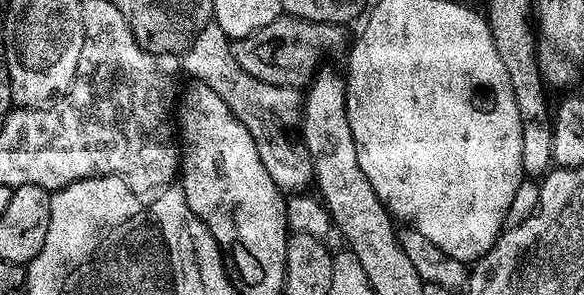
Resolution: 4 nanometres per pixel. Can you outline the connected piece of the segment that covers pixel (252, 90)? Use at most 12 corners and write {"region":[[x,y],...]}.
{"region":[[207,25],[181,57],[253,135],[284,194],[312,184],[311,152],[287,120],[294,88],[253,79]]}

